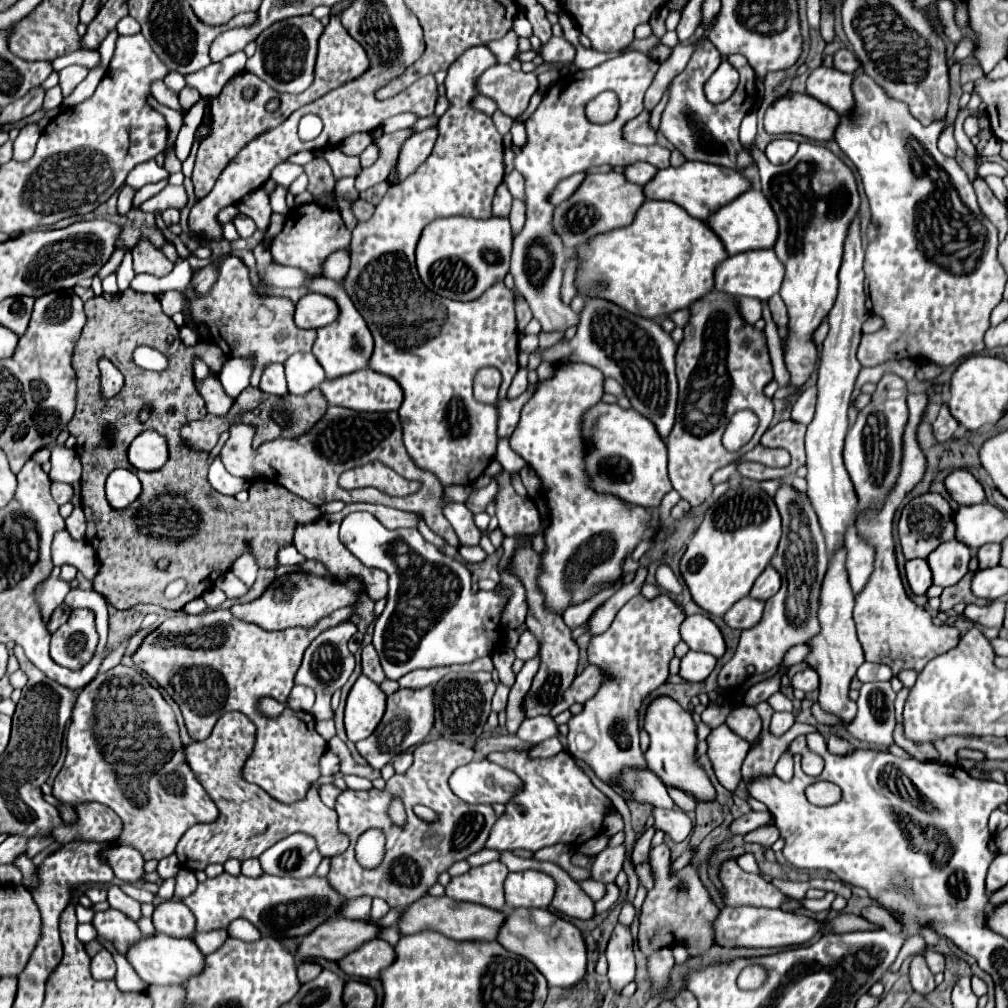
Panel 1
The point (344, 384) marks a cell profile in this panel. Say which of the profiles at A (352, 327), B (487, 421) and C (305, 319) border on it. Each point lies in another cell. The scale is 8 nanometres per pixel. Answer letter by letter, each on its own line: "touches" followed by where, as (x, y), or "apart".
A: touches (347, 373)
B: touches (394, 379)
C: apart

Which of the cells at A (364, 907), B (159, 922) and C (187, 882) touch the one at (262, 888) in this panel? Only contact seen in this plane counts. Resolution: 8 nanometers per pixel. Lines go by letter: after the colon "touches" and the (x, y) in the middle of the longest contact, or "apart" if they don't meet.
A: touches (342, 908)
B: touches (193, 915)
C: touches (190, 893)

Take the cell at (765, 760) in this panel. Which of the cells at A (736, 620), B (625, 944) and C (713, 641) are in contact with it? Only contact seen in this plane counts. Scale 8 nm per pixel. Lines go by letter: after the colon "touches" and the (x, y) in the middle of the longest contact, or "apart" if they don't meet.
A: apart
B: apart
C: apart

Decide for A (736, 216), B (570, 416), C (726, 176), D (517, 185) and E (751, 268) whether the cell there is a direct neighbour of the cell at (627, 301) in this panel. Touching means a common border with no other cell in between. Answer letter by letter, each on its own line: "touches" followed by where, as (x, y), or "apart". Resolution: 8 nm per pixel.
A: touches (717, 236)
B: apart
C: touches (677, 205)
D: apart
E: touches (714, 271)

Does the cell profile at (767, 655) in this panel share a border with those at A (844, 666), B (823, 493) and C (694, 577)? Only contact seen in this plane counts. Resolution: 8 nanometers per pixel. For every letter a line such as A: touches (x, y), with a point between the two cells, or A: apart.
A: touches (818, 601)
B: touches (818, 523)
C: touches (781, 529)

